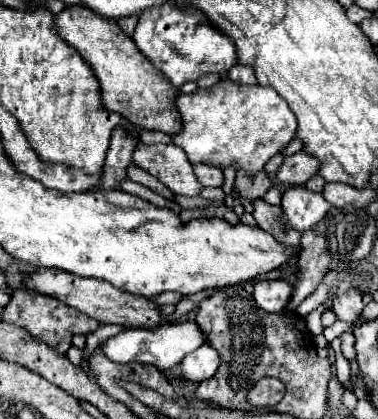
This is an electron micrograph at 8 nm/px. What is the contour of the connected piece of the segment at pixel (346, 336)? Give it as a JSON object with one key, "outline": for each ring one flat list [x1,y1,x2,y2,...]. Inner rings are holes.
{"outline":[[345,332,339,336,341,340,341,351,343,356,348,360,356,360,356,351,354,348,355,337,351,332]]}

